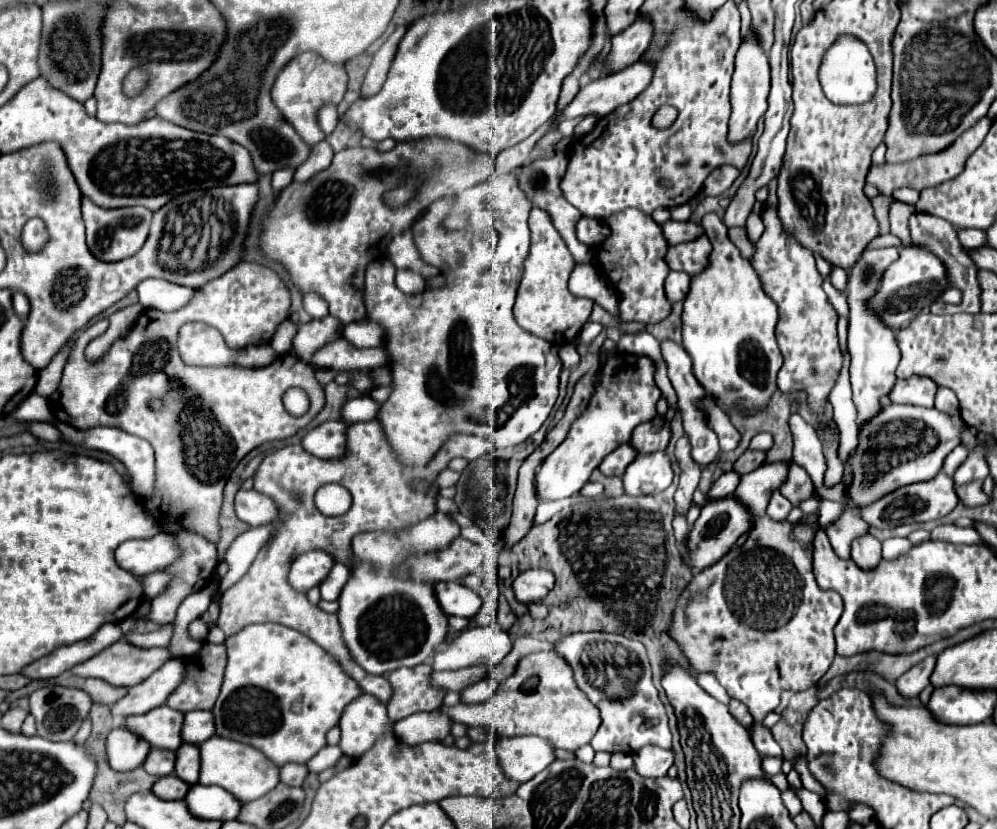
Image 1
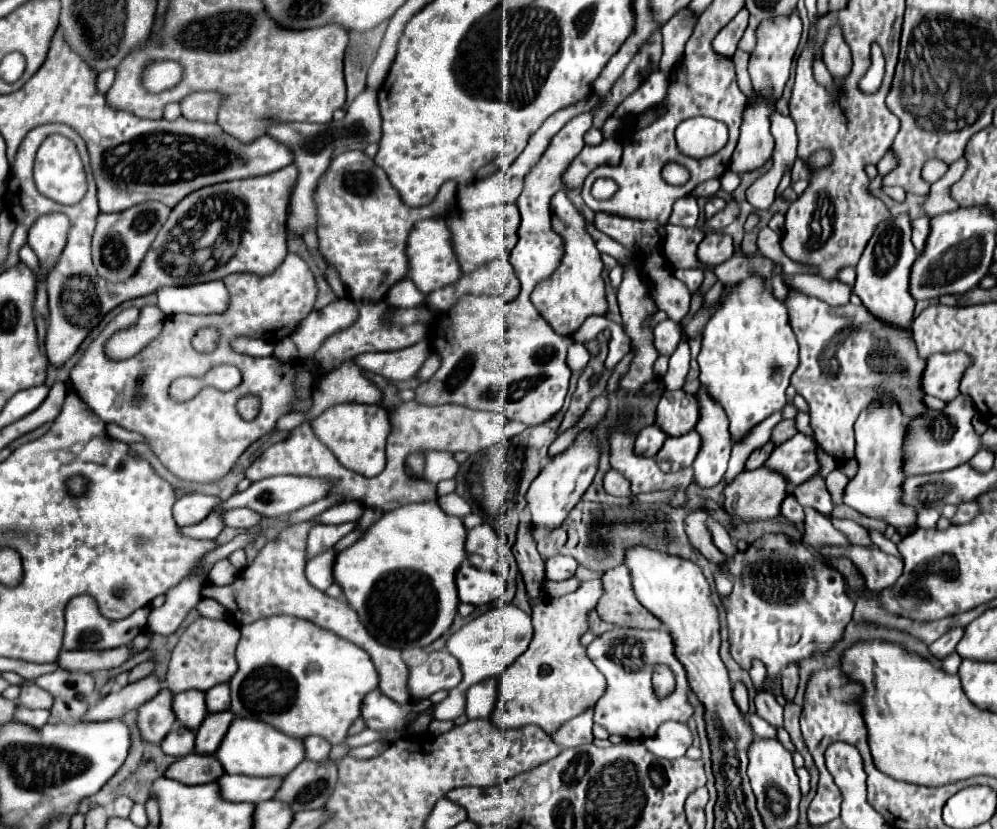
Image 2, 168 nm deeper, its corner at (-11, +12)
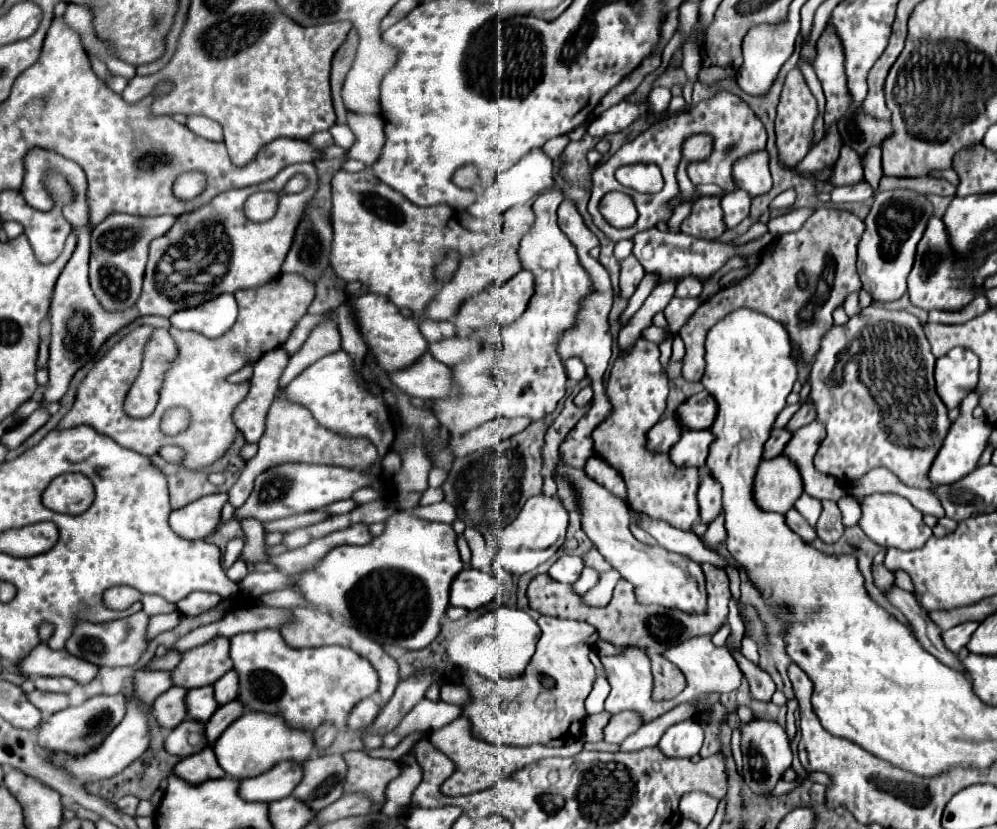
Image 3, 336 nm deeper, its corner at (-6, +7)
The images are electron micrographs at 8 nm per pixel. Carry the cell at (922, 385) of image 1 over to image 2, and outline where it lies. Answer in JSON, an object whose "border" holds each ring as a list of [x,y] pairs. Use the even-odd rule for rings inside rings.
{"border":[[[933,354],[927,358],[921,374],[921,390],[943,402],[953,400],[959,394],[959,380],[969,364],[965,354]]]}

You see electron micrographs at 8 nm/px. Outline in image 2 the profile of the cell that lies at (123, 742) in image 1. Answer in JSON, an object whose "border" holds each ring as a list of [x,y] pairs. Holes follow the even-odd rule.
{"border":[[[163,688],[161,694],[157,694],[153,700],[145,702],[139,708],[137,728],[145,742],[159,744],[171,730],[171,726],[175,722],[173,712],[171,712],[171,698],[173,698],[173,694],[169,694],[169,690]]]}

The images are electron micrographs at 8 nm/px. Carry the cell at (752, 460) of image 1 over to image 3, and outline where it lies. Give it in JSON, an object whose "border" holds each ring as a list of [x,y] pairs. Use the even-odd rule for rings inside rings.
{"border":[[[806,403],[800,407],[800,411],[790,419],[790,423],[786,425],[790,431],[798,431],[798,427],[804,427],[808,423],[812,423],[816,419],[816,407],[812,403]]]}

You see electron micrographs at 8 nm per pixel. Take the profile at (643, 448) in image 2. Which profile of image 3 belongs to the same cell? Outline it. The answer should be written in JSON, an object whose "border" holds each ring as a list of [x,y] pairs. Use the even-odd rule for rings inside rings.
{"border":[[[678,417],[662,419],[648,431],[648,449],[654,453],[668,453],[680,439],[684,425]]]}

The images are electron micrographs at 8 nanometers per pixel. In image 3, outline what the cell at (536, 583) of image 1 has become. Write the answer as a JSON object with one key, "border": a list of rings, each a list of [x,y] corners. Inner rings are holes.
{"border":[[[562,555],[552,567],[550,567],[550,577],[560,581],[560,583],[576,583],[580,573],[584,569],[582,557],[570,557],[570,555]]]}

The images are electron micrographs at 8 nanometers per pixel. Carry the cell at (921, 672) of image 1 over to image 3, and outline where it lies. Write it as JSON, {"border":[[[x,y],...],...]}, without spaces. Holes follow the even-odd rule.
{"border":[[[966,621],[966,623],[960,623],[960,625],[944,631],[942,639],[944,639],[946,647],[952,651],[960,651],[970,641],[970,637],[978,629],[978,625],[980,623],[976,623],[976,621]]]}

